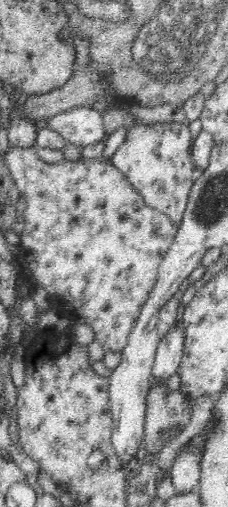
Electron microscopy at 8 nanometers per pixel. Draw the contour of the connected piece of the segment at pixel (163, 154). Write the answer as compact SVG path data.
M187 122L136 123L127 131L125 140L110 159L114 168L121 170L141 194L146 206L165 214L177 228L181 225L188 206L189 192L197 176L188 151L191 139Z

